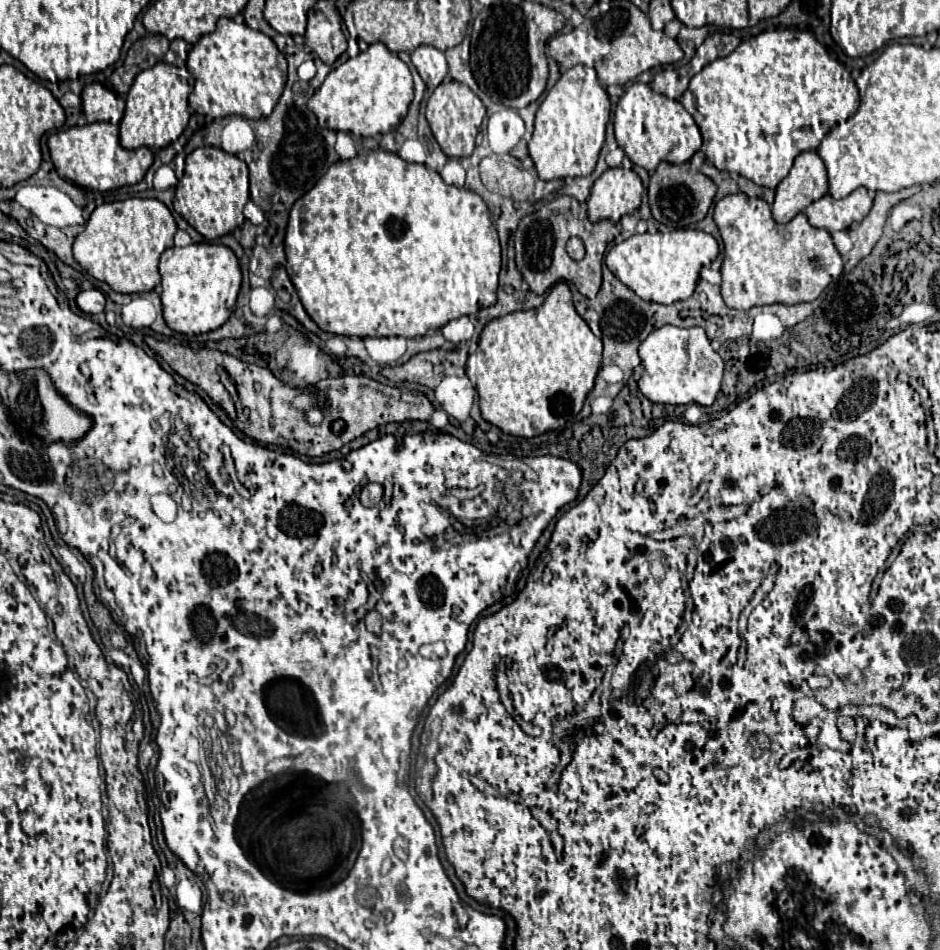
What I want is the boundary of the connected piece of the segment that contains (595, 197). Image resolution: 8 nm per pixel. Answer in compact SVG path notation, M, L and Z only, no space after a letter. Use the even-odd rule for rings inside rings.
M627 168L605 170L591 188L587 200L589 220L613 220L619 222L623 214L631 214L639 208L645 188L641 178Z

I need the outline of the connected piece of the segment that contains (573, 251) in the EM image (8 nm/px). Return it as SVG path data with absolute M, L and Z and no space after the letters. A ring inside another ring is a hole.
M577 237L570 238L567 242L567 252L573 260L582 260L586 253L582 240Z

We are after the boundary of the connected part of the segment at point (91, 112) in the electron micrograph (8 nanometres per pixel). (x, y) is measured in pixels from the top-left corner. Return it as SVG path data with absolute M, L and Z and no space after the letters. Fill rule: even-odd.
M99 82L89 84L81 92L81 108L87 122L119 124L125 112L125 98L107 90Z

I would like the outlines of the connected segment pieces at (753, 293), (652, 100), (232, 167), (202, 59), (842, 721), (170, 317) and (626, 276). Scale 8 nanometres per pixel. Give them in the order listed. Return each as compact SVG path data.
M739 192L721 198L713 218L725 244L721 294L729 308L749 310L765 304L813 302L843 272L843 260L833 238L827 230L813 228L803 212L787 224L777 224L763 198L749 198Z
M631 84L615 110L615 138L629 160L647 172L653 172L659 162L683 164L701 148L701 132L691 114L675 100L655 94L647 84Z
M205 146L193 150L185 160L185 174L177 184L173 208L205 238L221 238L243 224L243 206L249 200L249 170L237 156Z
M221 18L215 32L205 34L191 48L187 70L195 78L195 88L189 96L189 106L209 118L225 118L231 114L243 118L267 118L287 80L287 60L275 42L259 30L237 24L231 18Z
M839 716L837 726L839 726L839 732L841 732L841 740L855 740L855 722L851 718Z
M189 244L185 248L169 248L161 254L161 302L163 302L163 316L171 330L183 334L205 334L217 330L227 322L231 312L235 310L235 300L241 288L241 268L235 252L223 244Z
M701 230L645 232L613 246L605 256L605 264L639 298L659 304L673 304L693 294L699 280L699 270L703 264L711 264L717 254L717 240Z

